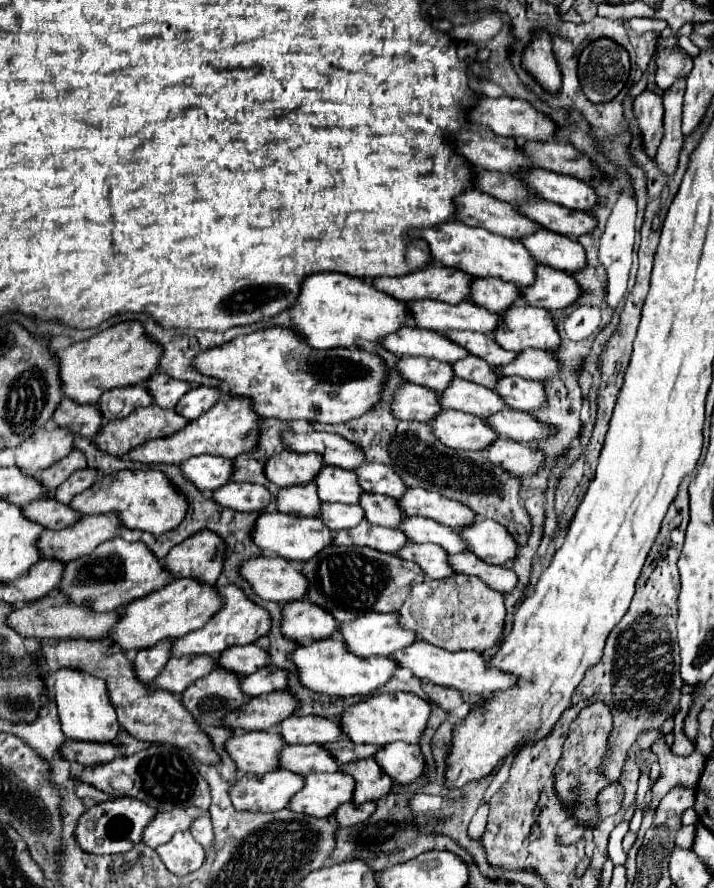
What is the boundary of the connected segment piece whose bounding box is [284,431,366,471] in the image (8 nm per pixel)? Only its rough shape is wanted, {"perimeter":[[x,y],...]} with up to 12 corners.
{"perimeter":[[286,433],[296,453],[320,453],[326,465],[356,471],[364,451],[334,433]]}

